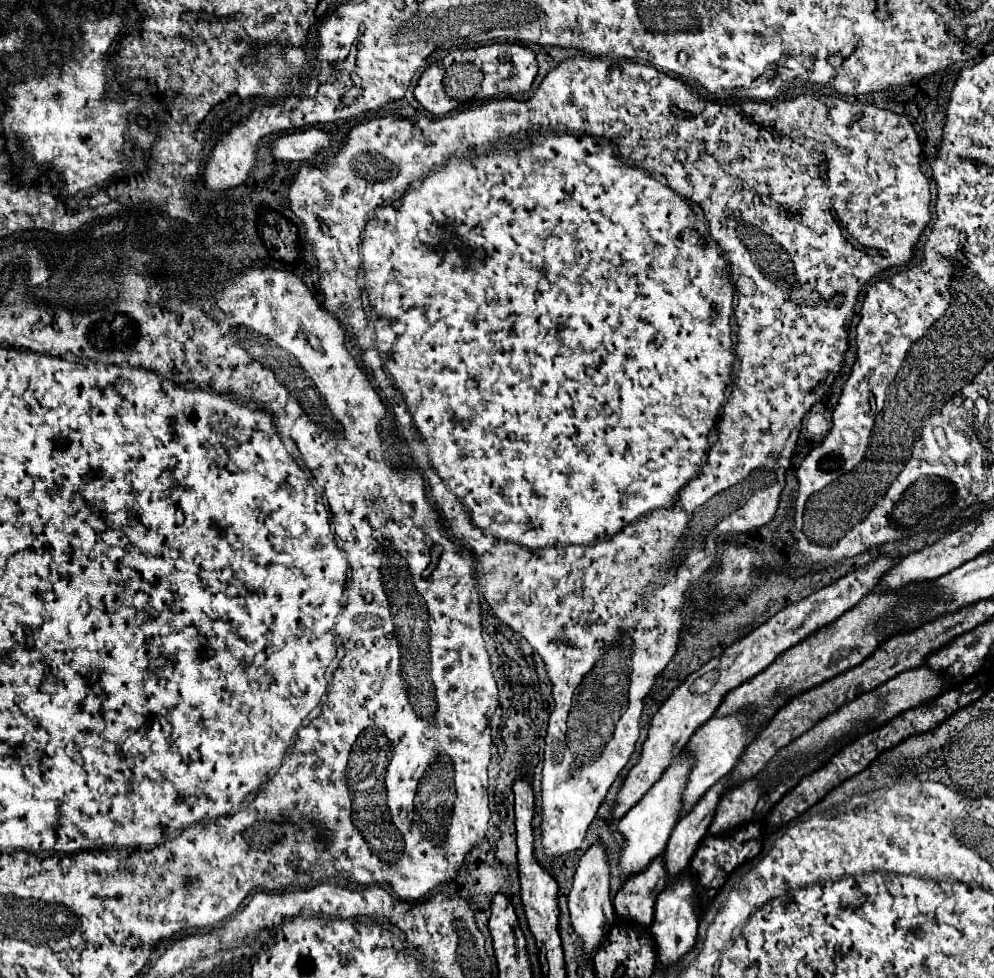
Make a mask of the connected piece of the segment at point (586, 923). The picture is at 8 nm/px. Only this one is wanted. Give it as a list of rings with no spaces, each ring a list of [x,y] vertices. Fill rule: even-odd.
[[[594,843],[588,847],[588,851],[582,855],[572,891],[568,893],[568,909],[570,909],[570,921],[574,931],[584,941],[584,951],[594,953],[598,949],[598,943],[602,943],[602,935],[610,931],[610,923],[614,923],[616,911],[610,899],[610,863],[608,863],[608,849],[602,843]]]

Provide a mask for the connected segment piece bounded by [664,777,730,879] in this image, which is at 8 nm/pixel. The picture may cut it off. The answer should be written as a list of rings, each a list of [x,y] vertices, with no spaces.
[[[722,777],[702,795],[702,799],[688,811],[688,815],[680,817],[680,821],[676,823],[672,837],[668,839],[668,847],[664,851],[664,863],[670,879],[674,879],[674,871],[682,871],[682,867],[688,867],[690,857],[698,849],[698,843],[708,835],[716,805],[728,785],[730,777]]]

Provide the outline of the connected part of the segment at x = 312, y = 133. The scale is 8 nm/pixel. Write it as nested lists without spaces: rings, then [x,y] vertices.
[[[322,129],[296,131],[276,139],[272,145],[272,155],[276,159],[302,163],[302,161],[308,161],[314,153],[326,149],[330,141],[332,141],[332,133],[326,133]]]

